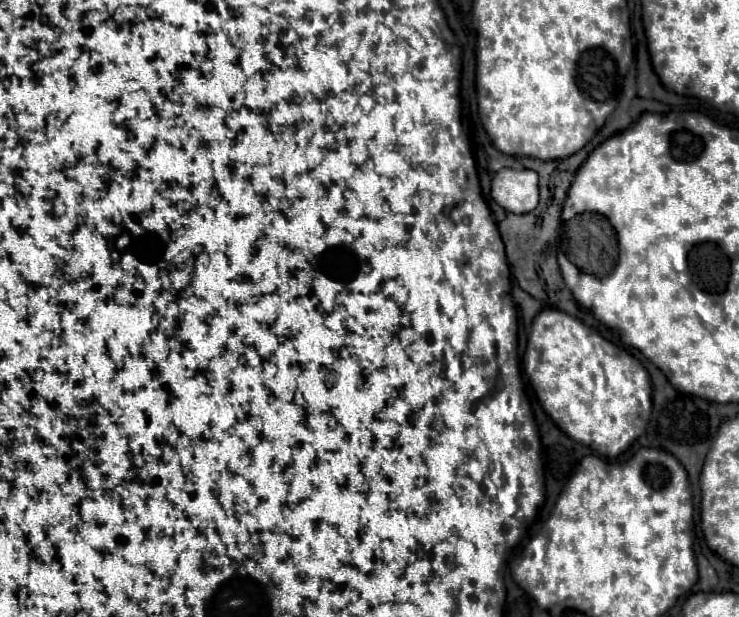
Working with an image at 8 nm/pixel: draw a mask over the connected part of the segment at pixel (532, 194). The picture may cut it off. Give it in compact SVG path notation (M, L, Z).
M500 170L492 178L492 198L512 214L532 212L538 206L538 174L534 170Z

